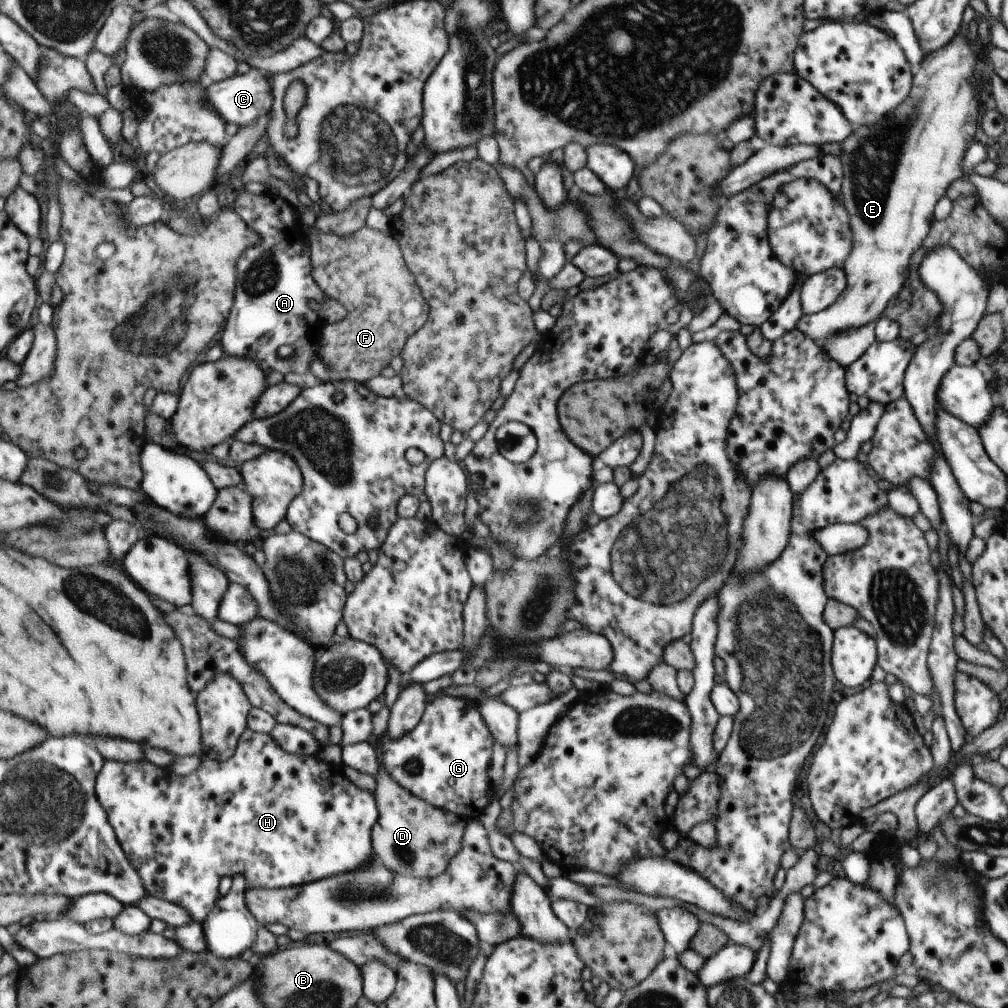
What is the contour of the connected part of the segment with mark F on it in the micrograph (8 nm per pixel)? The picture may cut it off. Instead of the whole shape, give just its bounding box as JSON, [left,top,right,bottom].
[310,224,429,382]

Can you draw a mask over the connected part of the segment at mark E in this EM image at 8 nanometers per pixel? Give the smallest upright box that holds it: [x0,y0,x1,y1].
[796,33,979,343]

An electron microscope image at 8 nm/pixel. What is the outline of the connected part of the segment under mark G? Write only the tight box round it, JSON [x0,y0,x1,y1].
[376,695,493,822]

